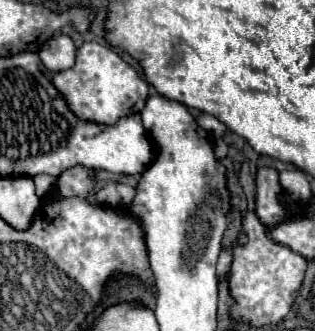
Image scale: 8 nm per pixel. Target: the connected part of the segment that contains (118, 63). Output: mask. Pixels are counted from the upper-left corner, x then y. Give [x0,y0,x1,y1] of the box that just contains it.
[53,41,147,125]

